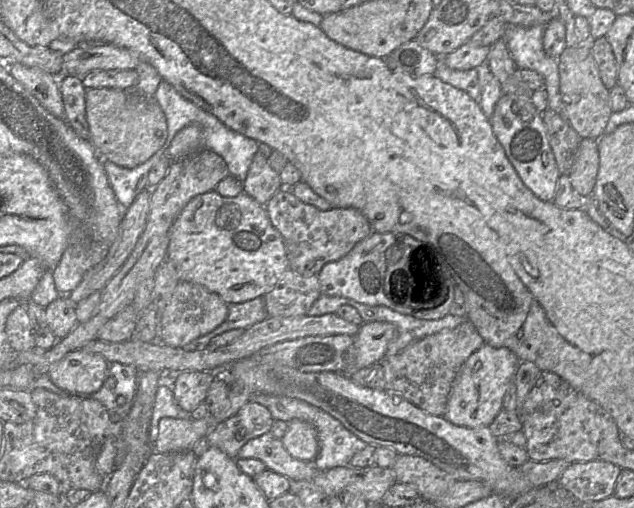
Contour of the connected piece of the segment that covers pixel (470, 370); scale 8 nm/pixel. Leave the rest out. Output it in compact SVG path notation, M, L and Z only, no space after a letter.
M483 344L459 368L451 385L443 418L458 426L489 427L502 409L505 391L513 381L519 363L519 358L508 348Z

